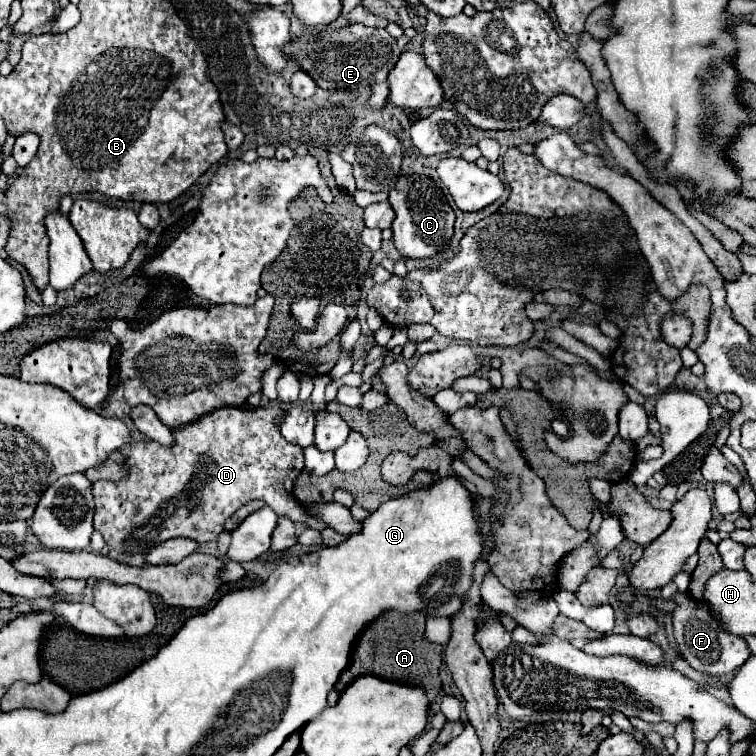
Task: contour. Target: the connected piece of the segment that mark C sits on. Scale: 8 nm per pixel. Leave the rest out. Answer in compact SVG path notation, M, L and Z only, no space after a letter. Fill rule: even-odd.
M403 175L395 189L389 191L389 203L395 211L393 243L397 251L407 259L435 257L439 251L449 251L447 241L453 239L455 213L447 203L443 191L425 175Z

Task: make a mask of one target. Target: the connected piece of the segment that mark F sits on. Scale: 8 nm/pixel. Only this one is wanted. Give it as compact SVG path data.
M677 593L673 599L679 603L679 607L673 611L673 627L675 627L675 639L679 645L679 651L683 653L683 659L697 671L721 677L727 673L733 673L739 669L749 657L749 645L743 637L731 635L719 627L719 623L709 613L709 607L705 603L693 601L689 593Z

